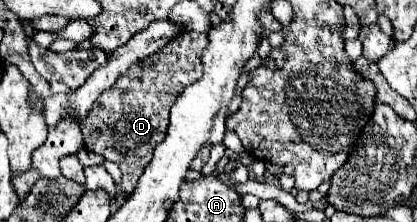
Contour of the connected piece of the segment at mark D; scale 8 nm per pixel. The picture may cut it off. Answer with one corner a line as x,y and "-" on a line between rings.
186,31
174,37
166,47
162,47
162,51
150,55
150,59
134,63
134,67
114,83
114,87
106,89
98,97
98,103
94,103
90,115
82,121
80,129
84,135
84,147
120,167
120,187
124,191
134,191
138,177
146,163
150,163
154,147
164,139
174,99
184,91
184,87
202,77
202,51
208,41
208,33
198,31

